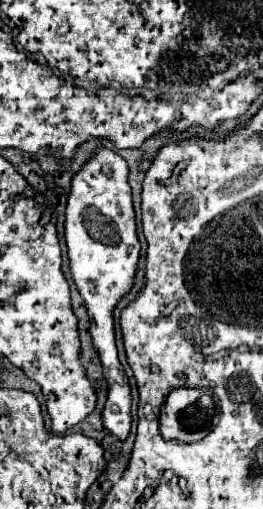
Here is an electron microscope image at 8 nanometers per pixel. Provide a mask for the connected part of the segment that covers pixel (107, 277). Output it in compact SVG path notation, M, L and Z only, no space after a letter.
M99 148L95 158L89 160L73 178L71 196L67 202L65 240L69 248L71 274L77 290L85 300L87 314L91 318L93 344L99 350L105 380L109 384L109 396L103 410L103 426L125 442L131 432L131 388L127 380L117 378L117 374L121 374L121 364L115 346L113 310L119 300L133 288L141 244L135 232L135 212L131 202L131 186L127 182L127 162L115 152Z

